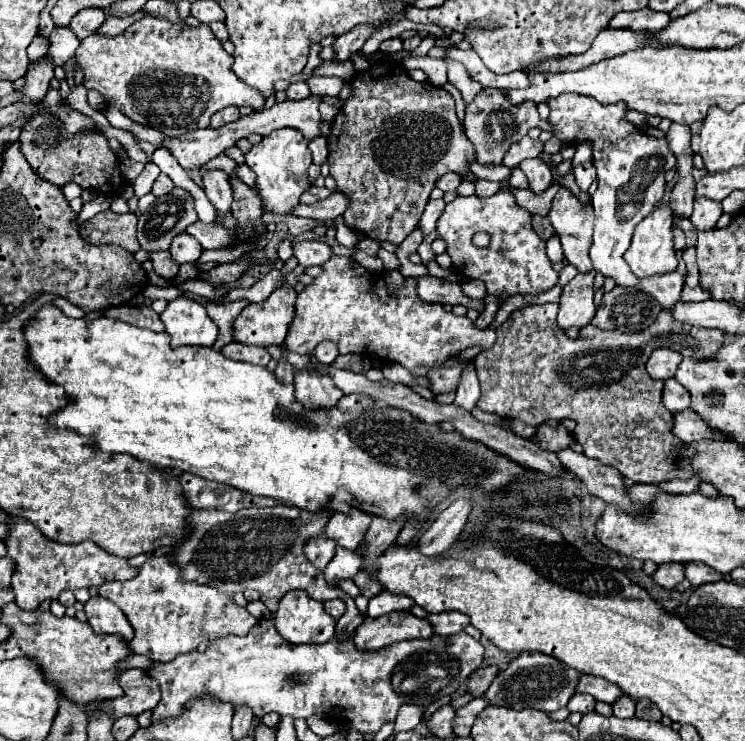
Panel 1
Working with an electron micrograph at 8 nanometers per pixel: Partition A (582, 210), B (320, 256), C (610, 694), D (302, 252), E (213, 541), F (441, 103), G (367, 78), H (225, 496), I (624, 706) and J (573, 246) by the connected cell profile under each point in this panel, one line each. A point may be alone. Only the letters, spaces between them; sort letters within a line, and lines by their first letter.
A J
B D
C
E
F G
H
I

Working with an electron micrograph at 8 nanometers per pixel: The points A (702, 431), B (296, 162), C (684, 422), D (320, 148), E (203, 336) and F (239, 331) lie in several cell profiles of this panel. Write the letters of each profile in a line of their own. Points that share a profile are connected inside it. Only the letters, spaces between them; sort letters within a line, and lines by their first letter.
A C
B
D
E
F

